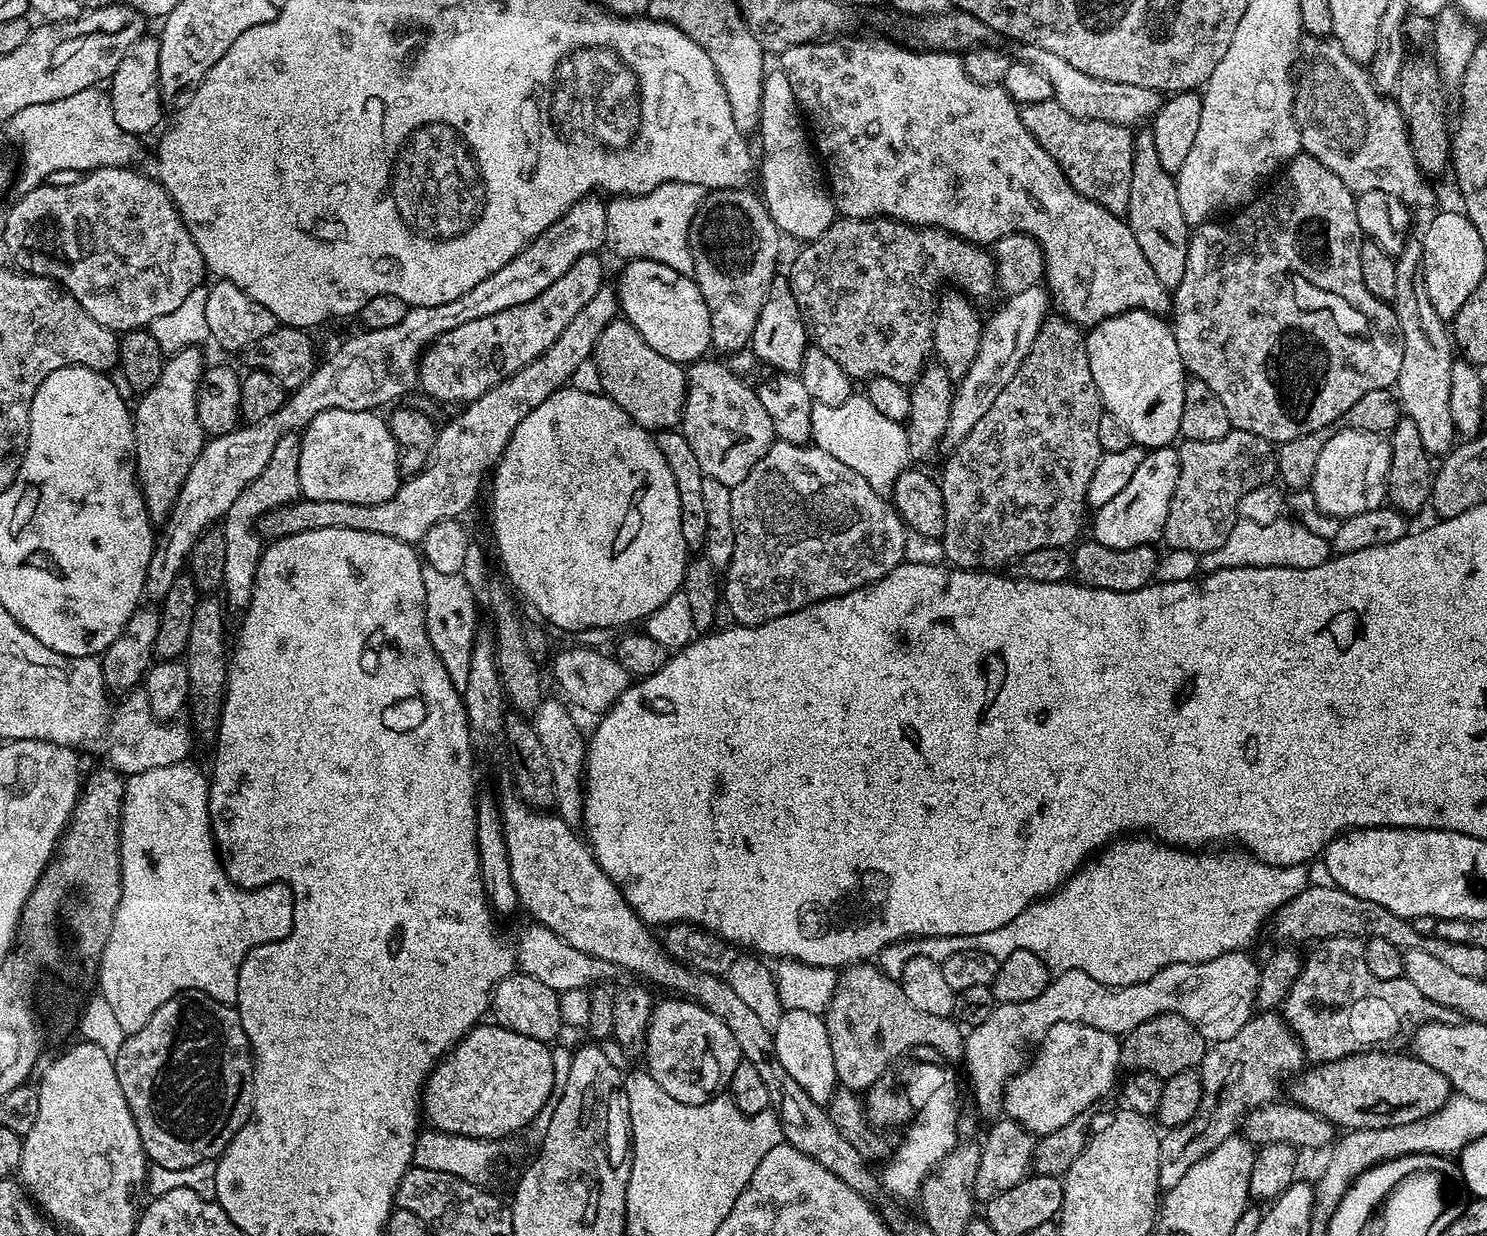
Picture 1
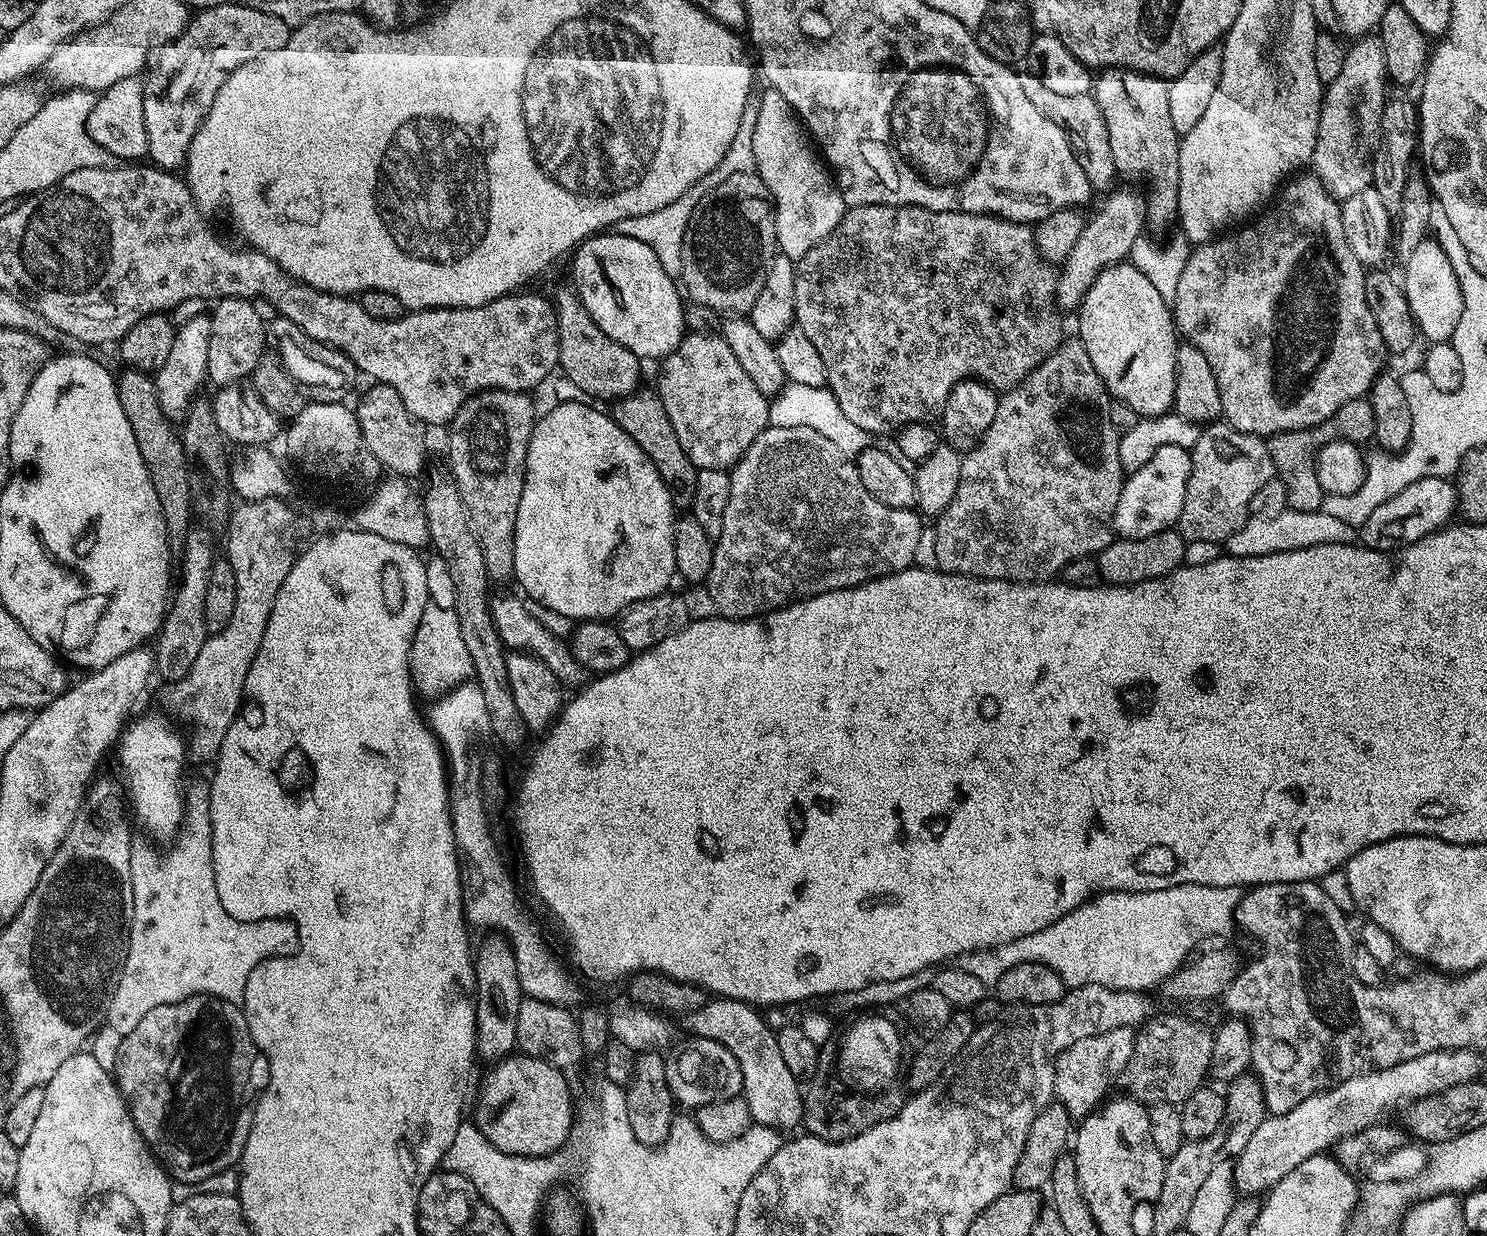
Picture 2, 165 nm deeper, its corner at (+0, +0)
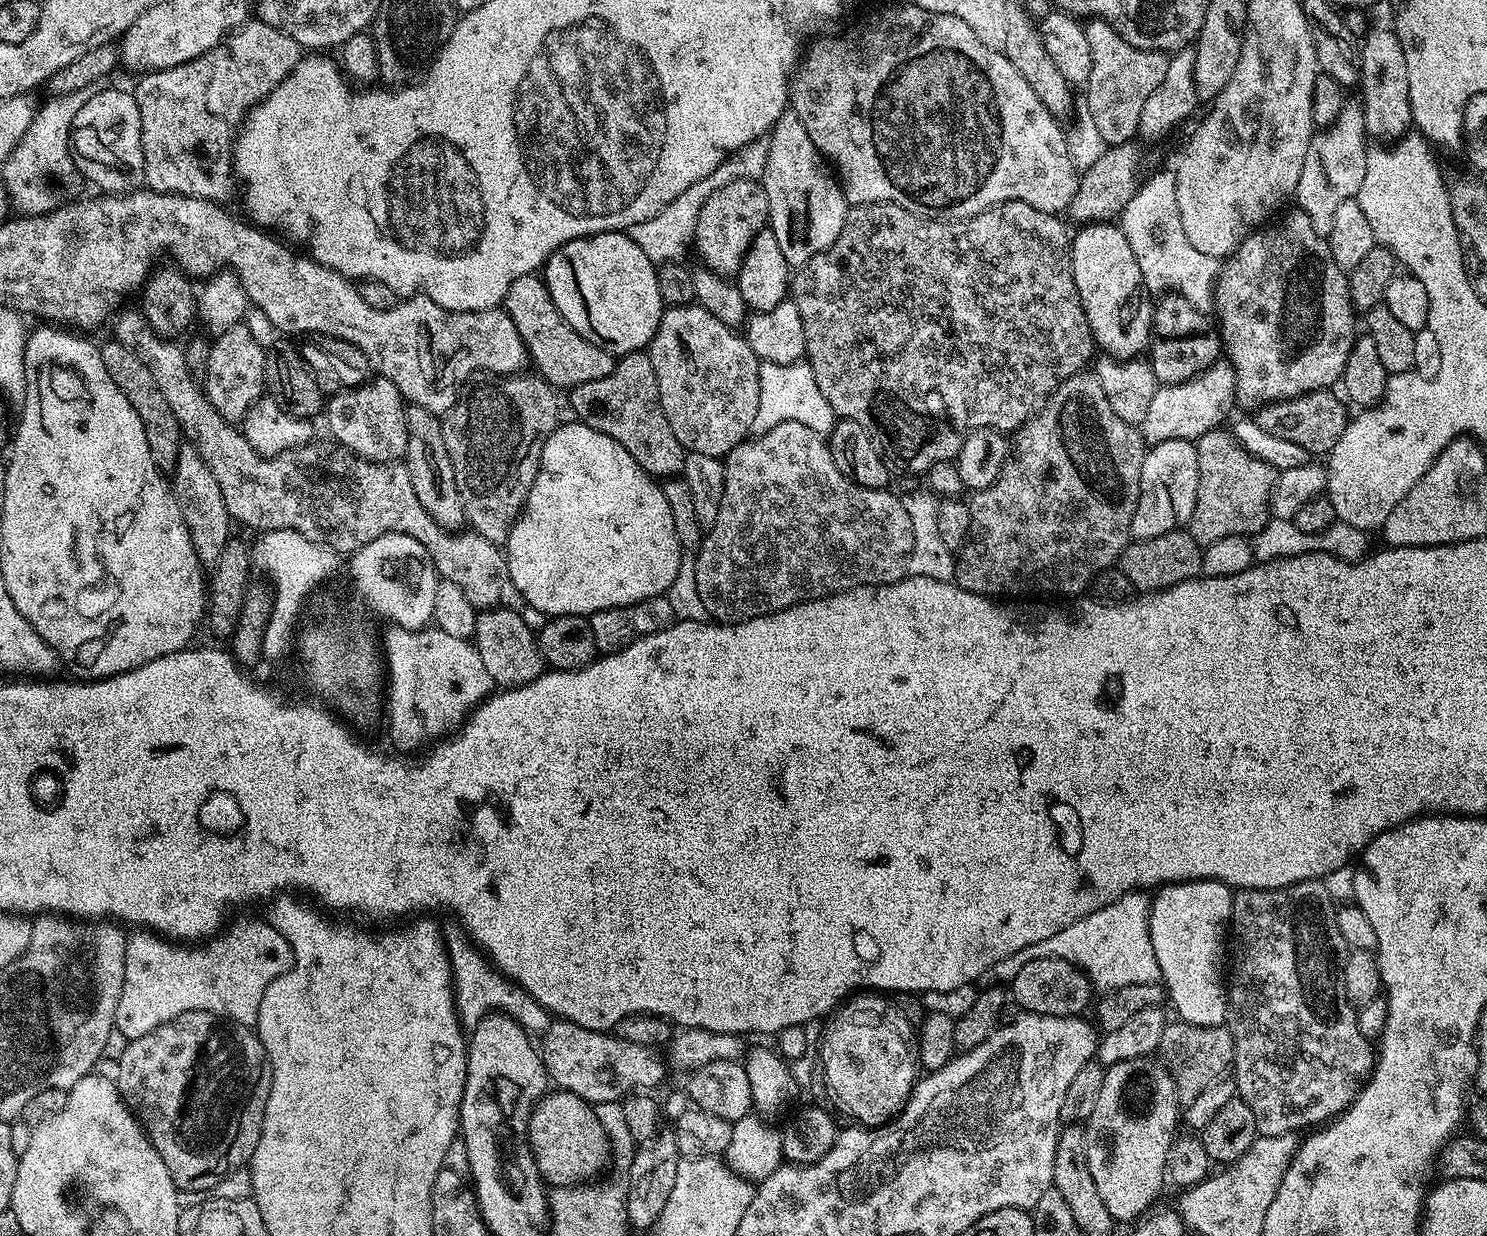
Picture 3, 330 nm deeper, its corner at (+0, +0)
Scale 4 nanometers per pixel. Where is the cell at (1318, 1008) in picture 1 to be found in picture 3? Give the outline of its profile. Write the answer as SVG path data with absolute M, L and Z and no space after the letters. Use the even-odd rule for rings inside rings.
M1303 880L1301 884L1291 884L1285 888L1245 888L1237 891L1232 897L1232 912L1230 919L1230 960L1232 956L1232 968L1230 964L1230 976L1232 972L1232 981L1229 979L1226 984L1227 997L1227 1015L1226 1027L1232 1034L1232 1064L1234 1065L1234 1072L1236 1068L1236 1080L1234 1079L1234 1088L1238 1093L1239 1099L1246 1102L1246 1106L1253 1114L1253 1120L1256 1123L1256 1131L1261 1136L1286 1136L1289 1134L1299 1133L1299 1128L1311 1129L1313 1126L1323 1125L1325 1122L1331 1121L1333 1118L1340 1115L1349 1104L1355 1100L1356 1095L1360 1089L1364 1087L1373 1067L1374 1067L1374 1044L1373 1041L1366 1039L1359 1033L1358 1022L1356 1021L1357 1009L1349 1004L1347 1000L1343 999L1341 993L1338 991L1338 980L1334 975L1334 968L1332 972L1332 948L1328 945L1328 932L1330 936L1330 928L1324 925L1324 900L1326 901L1326 889L1323 883L1315 880Z

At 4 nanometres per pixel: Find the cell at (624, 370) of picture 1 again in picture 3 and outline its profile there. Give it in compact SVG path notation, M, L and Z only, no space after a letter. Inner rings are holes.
M539 275L523 276L514 281L510 290L506 290L502 308L511 327L513 324L517 334L528 343L528 352L536 363L535 371L553 389L571 390L580 384L606 378L606 374L610 374L614 363L612 353L602 350L594 342L579 336L560 317L550 298L548 288Z

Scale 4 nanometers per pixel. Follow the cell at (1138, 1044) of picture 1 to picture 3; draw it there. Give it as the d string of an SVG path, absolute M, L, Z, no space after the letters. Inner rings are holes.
M1183 1022L1165 1023L1158 1047L1158 1056L1176 1087L1176 1100L1187 1106L1206 1090L1206 1086L1217 1083L1224 1071L1232 1064L1232 1034L1227 1027L1203 1028Z

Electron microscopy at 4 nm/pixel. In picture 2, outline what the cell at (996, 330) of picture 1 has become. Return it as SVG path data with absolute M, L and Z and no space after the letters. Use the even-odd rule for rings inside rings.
M1109 191L1103 197L1104 205L1085 223L1078 242L1074 244L1074 250L1070 250L1070 254L1059 269L1056 281L1056 302L1061 309L1079 309L1080 301L1083 300L1086 290L1090 290L1094 278L1098 278L1103 268L1127 261L1141 239L1140 231L1145 231L1148 214L1145 197L1141 193L1139 196L1136 192L1116 191Z

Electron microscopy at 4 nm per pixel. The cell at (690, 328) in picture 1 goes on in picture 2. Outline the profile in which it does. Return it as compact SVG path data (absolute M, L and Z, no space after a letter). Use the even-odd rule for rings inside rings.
M597 234L579 245L570 259L574 291L606 338L614 338L614 342L645 361L659 361L679 346L686 335L683 322L686 304L683 299L680 301L682 292L677 281L662 270L658 254L646 242Z

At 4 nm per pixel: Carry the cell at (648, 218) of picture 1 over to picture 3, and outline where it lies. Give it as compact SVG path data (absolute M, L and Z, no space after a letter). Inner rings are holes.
M729 158L723 164L719 164L712 171L711 176L702 178L690 185L683 194L674 198L674 202L670 202L670 206L666 206L658 214L654 214L654 218L646 218L646 222L632 225L630 235L632 241L638 246L638 250L642 250L642 254L646 254L646 258L657 266L679 261L681 259L679 256L683 254L686 248L689 249L689 241L693 239L693 228L699 216L700 208L710 198L714 185L724 185L737 179L737 176L737 161Z

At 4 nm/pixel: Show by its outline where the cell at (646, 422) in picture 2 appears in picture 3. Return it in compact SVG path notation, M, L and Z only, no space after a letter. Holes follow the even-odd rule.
M647 351L631 352L629 356L619 357L613 363L610 374L606 374L606 378L580 384L577 388L571 389L570 396L572 396L572 412L576 415L573 417L579 423L614 438L614 442L621 444L626 454L630 454L630 458L638 462L643 472L653 478L661 478L660 476L672 478L683 473L686 449L678 442L678 438L674 438L674 430L670 430L670 422L666 422L666 414L662 414L660 409L660 395L654 378L654 366L650 366Z

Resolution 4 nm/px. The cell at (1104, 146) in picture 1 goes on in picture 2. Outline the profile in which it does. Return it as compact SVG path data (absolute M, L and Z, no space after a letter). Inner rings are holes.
M1031 74L1021 75L1019 82L1020 89L1026 93L1026 98L1030 98L1030 103L1041 114L1046 114L1050 122L1062 126L1062 130L1068 136L1068 147L1074 158L1078 158L1078 166L1082 166L1086 178L1090 178L1092 189L1100 194L1107 193L1115 185L1112 183L1118 180L1118 173L1114 166L1114 158L1110 154L1110 134L1106 131L1106 118L1102 118L1102 110L1098 110L1095 95L1070 98L1067 94L1057 94L1042 82L1038 82L1038 78Z

